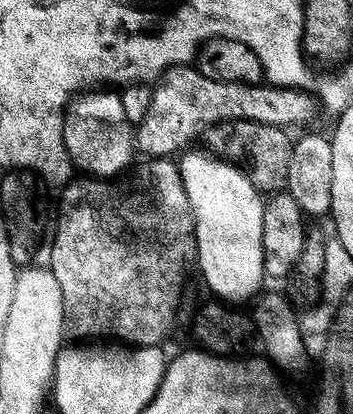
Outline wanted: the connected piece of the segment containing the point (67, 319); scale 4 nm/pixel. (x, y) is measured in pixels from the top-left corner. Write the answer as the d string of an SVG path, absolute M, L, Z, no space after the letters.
M155 174L151 178L151 186L147 182L143 182L139 186L140 194L139 198L143 202L147 202L152 198L155 201L155 206L159 210L135 210L135 198L131 194L118 194L115 190L103 190L104 183L100 181L100 179L94 176L79 176L74 180L67 182L65 186L63 186L61 193L59 195L59 219L55 222L55 239L51 242L51 262L49 262L49 269L53 272L55 276L57 276L57 284L61 284L61 296L63 297L63 332L64 335L68 339L71 340L83 340L79 338L115 338L111 340L118 340L123 344L130 344L133 346L158 346L160 344L166 343L167 333L171 330L171 325L175 322L175 313L179 310L179 301L183 298L183 277L187 274L187 261L192 261L193 258L193 235L195 233L195 217L191 214L191 205L189 204L189 200L187 199L187 194L181 188L175 188L175 190L171 190L171 178L167 174Z

